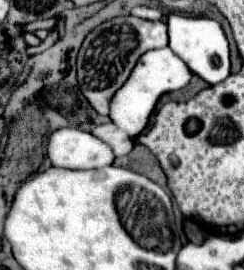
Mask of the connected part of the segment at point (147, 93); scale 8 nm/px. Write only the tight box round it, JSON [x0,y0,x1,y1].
[109,48,191,138]

